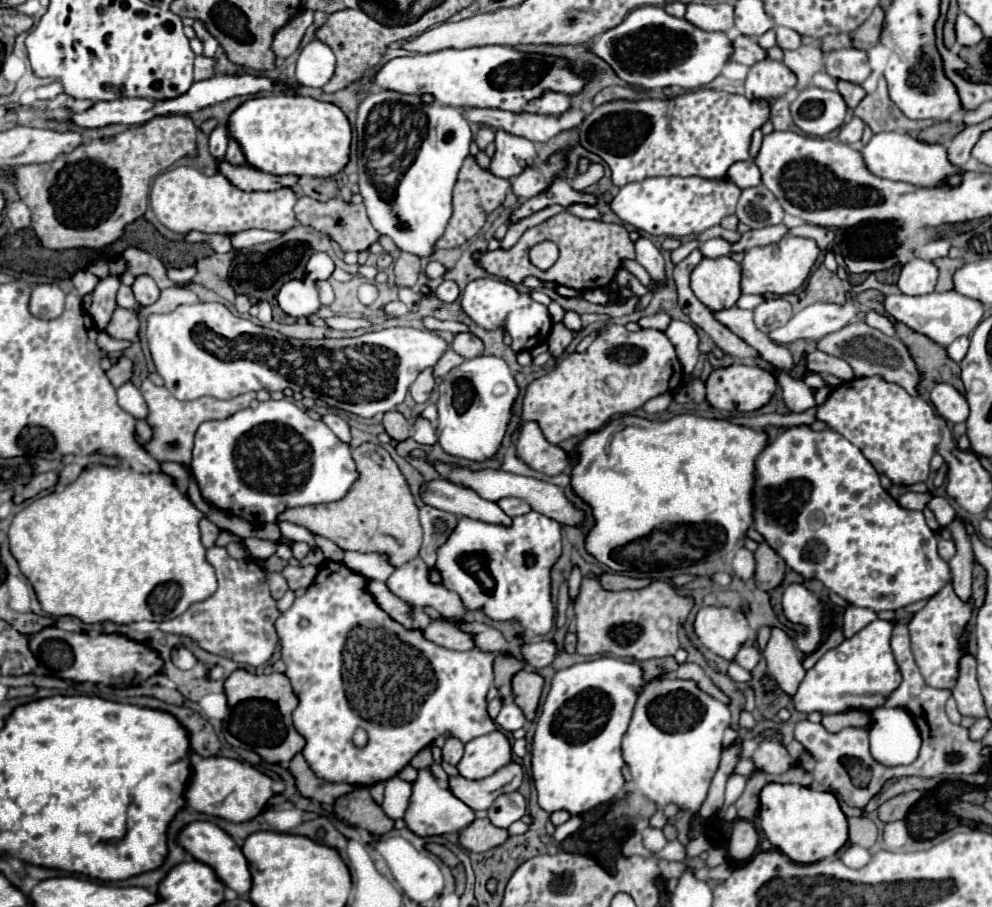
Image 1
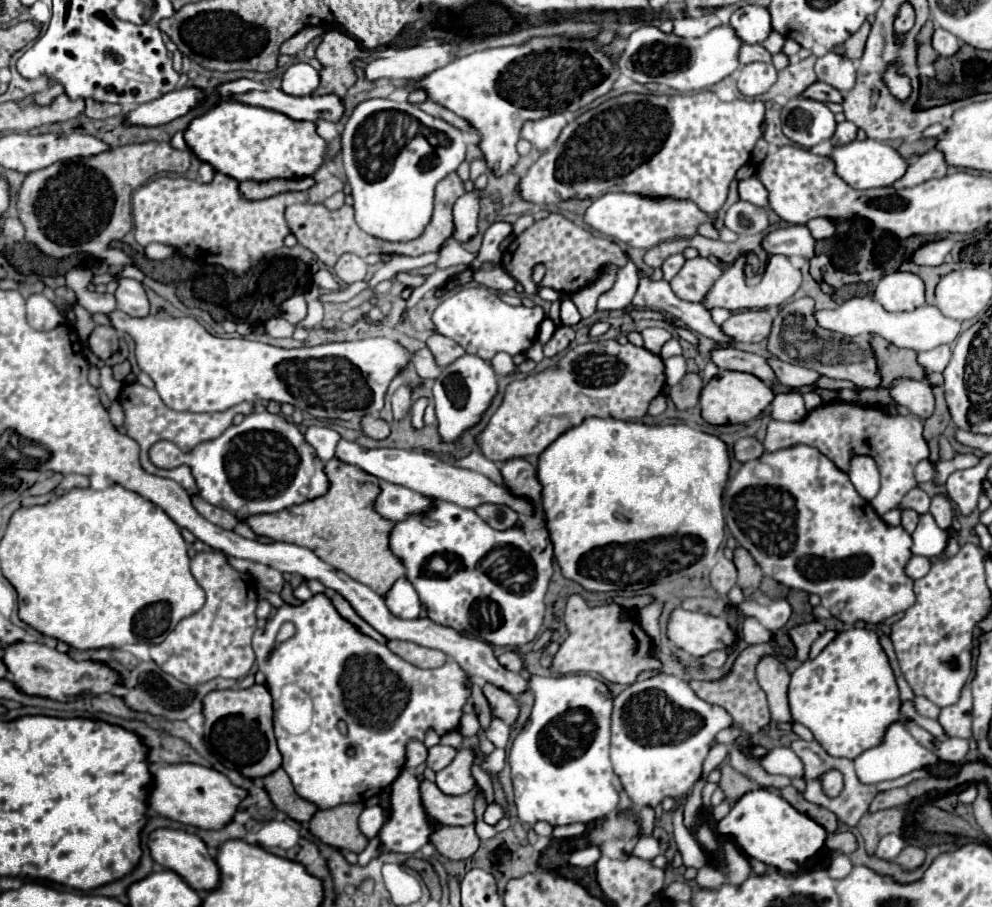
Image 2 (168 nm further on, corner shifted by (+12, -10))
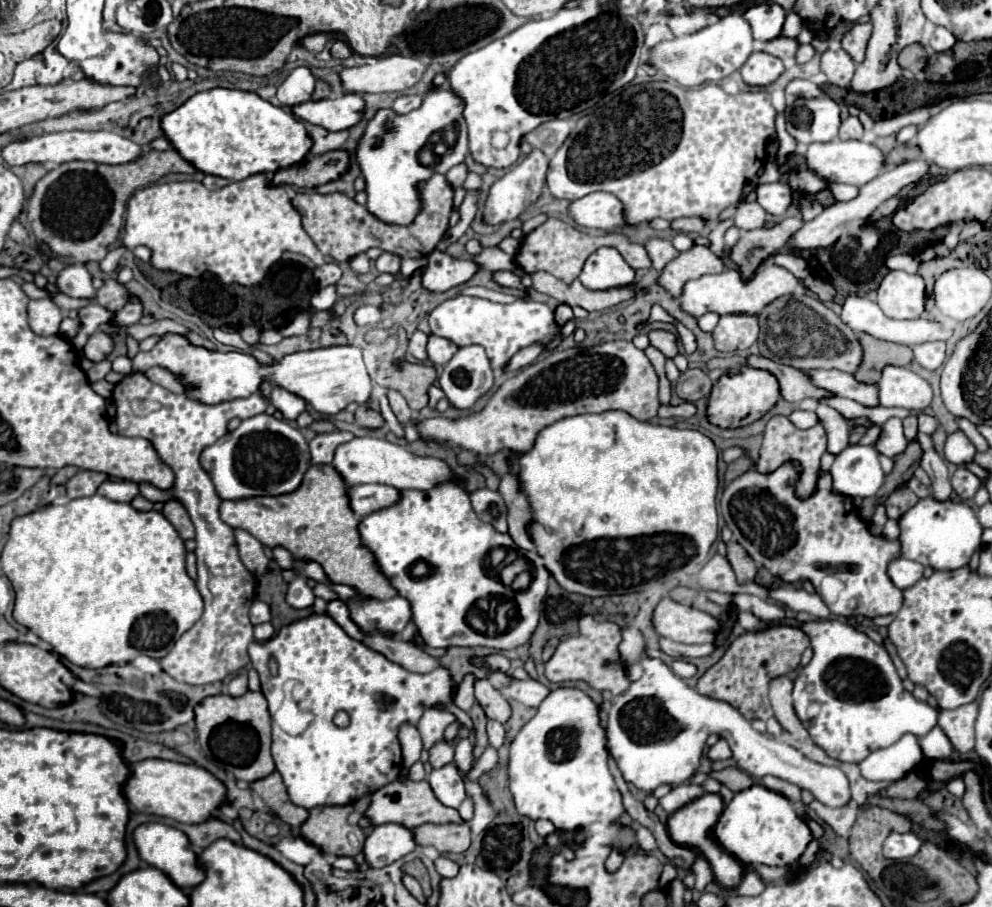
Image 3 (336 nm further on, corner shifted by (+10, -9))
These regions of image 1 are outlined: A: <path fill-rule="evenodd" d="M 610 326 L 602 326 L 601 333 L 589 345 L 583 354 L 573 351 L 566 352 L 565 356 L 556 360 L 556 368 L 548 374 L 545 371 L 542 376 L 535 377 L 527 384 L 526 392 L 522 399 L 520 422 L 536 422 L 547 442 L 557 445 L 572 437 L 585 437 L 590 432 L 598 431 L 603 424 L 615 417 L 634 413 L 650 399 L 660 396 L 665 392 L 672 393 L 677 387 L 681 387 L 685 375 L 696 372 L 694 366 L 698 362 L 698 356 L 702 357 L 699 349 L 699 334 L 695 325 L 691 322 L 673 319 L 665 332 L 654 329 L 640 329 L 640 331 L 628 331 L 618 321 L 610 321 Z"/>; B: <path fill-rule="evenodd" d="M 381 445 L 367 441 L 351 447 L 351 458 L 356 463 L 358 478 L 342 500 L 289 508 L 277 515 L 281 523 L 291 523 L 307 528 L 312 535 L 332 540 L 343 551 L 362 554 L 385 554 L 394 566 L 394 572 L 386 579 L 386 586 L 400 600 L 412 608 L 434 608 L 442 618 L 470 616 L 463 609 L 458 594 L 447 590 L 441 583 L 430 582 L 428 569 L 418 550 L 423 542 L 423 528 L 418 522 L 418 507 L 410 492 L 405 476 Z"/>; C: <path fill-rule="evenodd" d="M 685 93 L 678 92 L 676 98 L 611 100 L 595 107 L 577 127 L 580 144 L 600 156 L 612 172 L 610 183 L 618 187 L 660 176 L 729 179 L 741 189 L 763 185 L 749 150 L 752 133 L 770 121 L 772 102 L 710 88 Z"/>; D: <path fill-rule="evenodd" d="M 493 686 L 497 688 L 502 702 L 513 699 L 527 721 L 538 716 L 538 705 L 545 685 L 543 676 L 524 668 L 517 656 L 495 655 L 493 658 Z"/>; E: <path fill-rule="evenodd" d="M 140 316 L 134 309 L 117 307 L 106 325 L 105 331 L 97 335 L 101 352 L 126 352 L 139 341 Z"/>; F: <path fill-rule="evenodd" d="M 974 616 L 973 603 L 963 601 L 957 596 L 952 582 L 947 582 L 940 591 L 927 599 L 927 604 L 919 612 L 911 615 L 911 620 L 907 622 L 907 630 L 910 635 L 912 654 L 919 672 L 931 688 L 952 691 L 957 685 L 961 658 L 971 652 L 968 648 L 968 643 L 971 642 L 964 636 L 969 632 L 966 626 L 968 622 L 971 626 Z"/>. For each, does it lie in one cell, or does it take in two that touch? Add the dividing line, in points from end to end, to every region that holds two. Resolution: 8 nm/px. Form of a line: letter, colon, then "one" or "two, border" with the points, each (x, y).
A: two, border (665, 332), (665, 336), (674, 348), (682, 371), (685, 374)
B: two, border (418, 557), (413, 557), (394, 569)
C: two, border (750, 159), (736, 161), (726, 172), (728, 178)
D: two, border (523, 668), (510, 679), (510, 692), (513, 698)
E: two, border (104, 332), (112, 338), (127, 340), (132, 345)
F: one

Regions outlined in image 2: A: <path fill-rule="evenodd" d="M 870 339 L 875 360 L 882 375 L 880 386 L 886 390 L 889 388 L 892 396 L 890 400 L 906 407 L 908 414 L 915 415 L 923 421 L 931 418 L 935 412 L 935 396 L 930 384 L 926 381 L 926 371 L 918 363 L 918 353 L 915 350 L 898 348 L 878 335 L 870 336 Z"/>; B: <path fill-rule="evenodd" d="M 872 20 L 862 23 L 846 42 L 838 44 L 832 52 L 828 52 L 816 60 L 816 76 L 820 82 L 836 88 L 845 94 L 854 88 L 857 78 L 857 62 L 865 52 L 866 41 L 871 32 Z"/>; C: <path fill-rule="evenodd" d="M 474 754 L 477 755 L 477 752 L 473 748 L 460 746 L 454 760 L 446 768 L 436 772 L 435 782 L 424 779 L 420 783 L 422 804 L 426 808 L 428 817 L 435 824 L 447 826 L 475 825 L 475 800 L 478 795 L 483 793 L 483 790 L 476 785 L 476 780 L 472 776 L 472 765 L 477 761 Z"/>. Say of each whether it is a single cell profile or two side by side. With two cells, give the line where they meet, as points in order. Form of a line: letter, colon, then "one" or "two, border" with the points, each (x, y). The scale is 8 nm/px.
A: two, border (925, 381), (908, 378), (897, 379), (889, 389)
B: two, border (832, 51), (836, 51), (856, 62)
C: two, border (435, 782), (449, 795), (459, 795), (476, 786)

